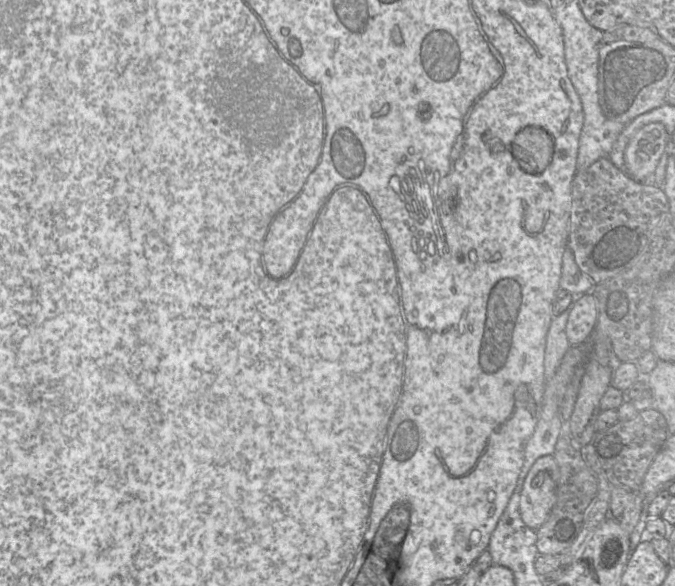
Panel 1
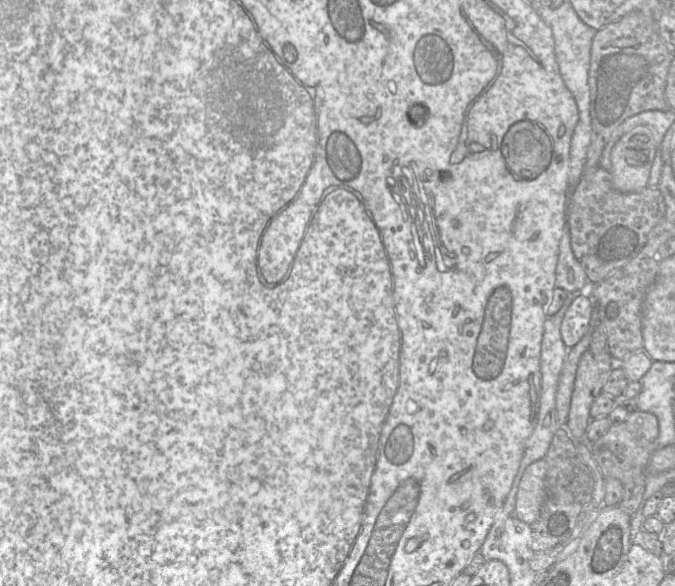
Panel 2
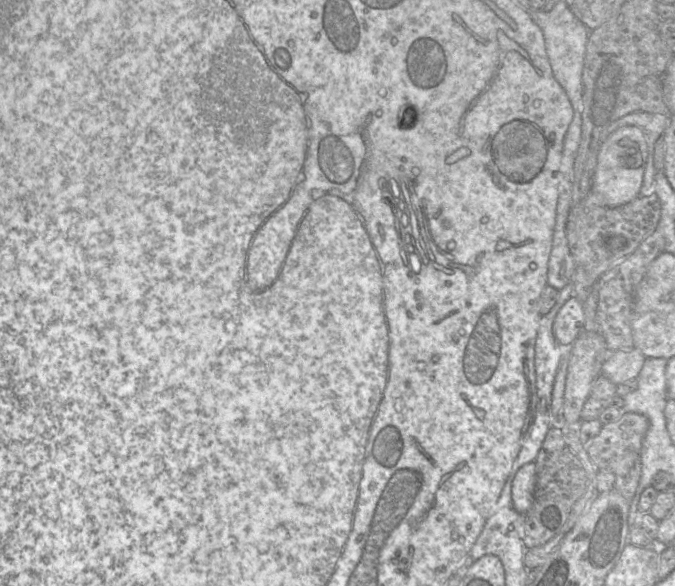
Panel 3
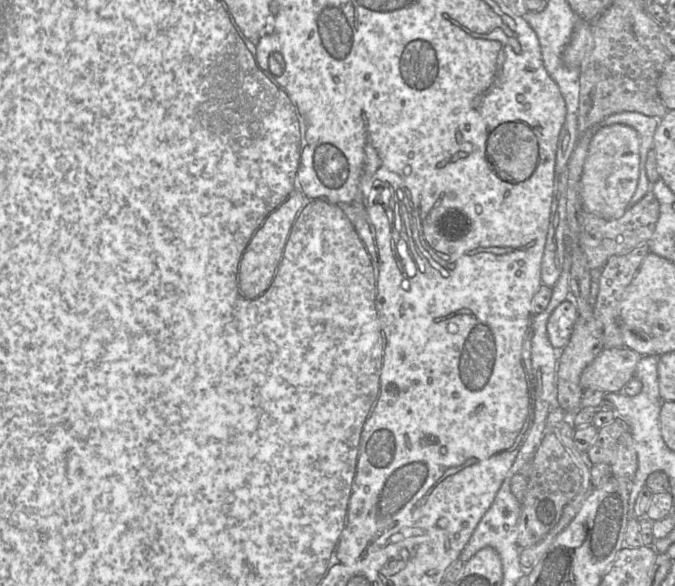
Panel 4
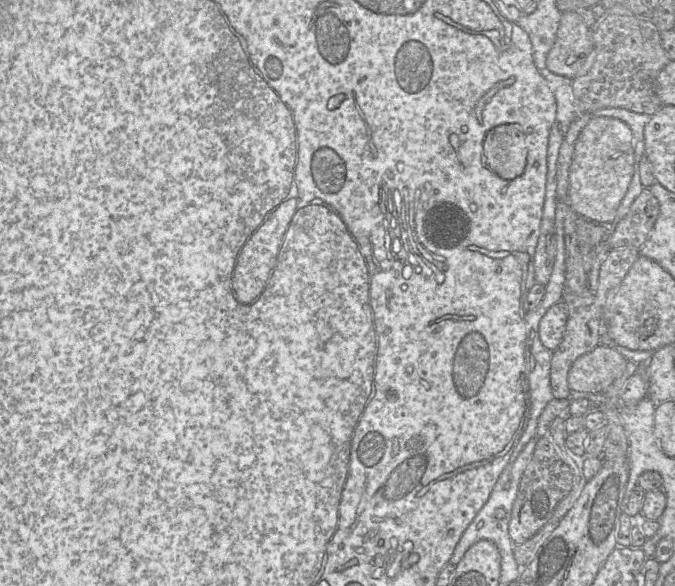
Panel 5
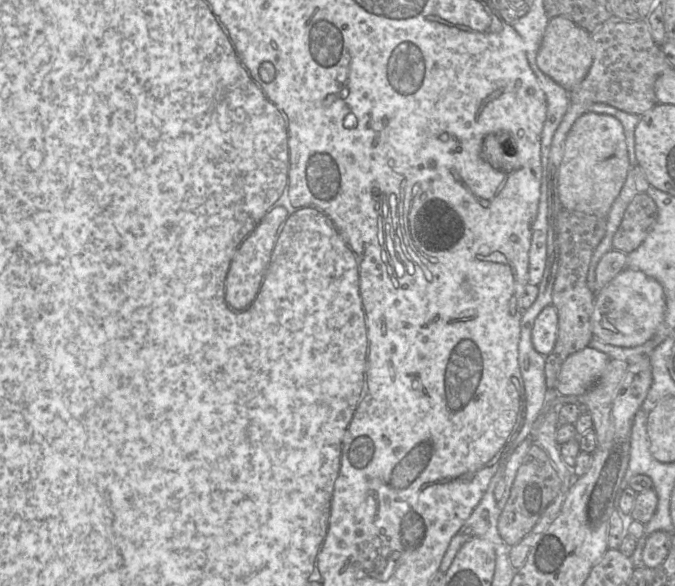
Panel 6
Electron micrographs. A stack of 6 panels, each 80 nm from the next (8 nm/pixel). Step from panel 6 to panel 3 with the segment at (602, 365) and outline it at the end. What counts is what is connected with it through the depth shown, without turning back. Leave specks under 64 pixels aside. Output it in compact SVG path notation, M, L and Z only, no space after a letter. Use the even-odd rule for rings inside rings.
M636 348L611 351L601 368L601 375L617 386L637 379L646 357Z

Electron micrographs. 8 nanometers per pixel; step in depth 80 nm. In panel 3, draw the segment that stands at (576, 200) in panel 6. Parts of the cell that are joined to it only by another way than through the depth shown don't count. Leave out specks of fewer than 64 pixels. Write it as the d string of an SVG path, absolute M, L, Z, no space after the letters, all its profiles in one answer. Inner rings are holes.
M624 126L610 133L603 142L592 178L591 190L609 207L624 205L639 196L648 159L648 146L642 130Z

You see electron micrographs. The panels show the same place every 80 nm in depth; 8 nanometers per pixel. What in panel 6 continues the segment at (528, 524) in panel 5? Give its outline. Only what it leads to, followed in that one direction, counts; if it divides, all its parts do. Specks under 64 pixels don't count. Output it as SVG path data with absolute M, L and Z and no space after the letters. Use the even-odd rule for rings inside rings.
M533 443L517 470L509 498L498 517L497 529L501 538L510 547L520 542L531 532L548 505L569 487L563 486L547 453Z

